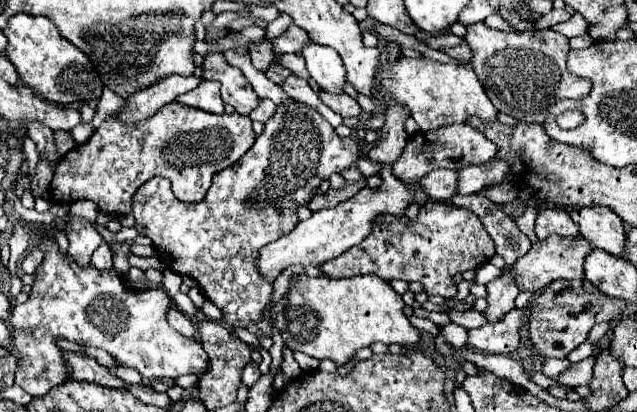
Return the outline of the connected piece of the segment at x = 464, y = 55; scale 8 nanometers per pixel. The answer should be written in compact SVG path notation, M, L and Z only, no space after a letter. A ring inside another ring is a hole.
M461 41L459 45L455 45L455 47L449 47L449 49L443 49L449 57L455 57L455 59L459 59L459 61L463 61L463 63L469 63L471 61L471 49L469 49L469 45L465 43L465 41Z

